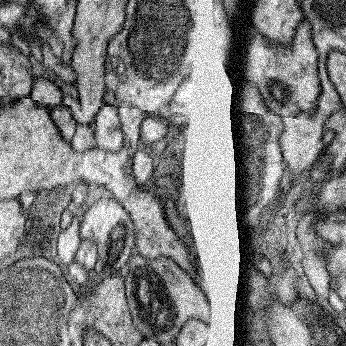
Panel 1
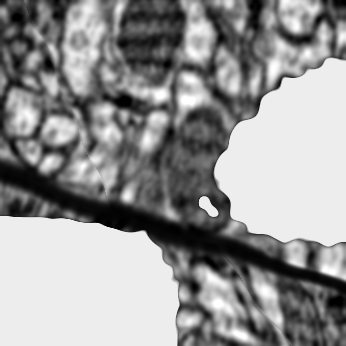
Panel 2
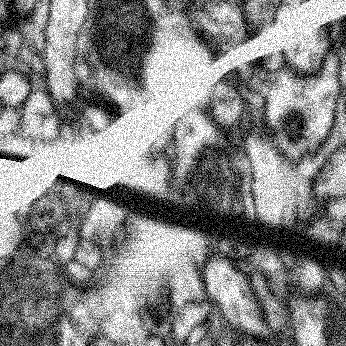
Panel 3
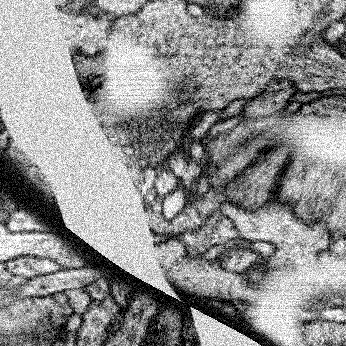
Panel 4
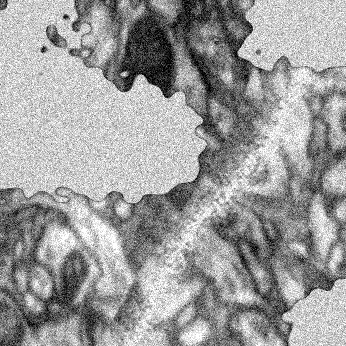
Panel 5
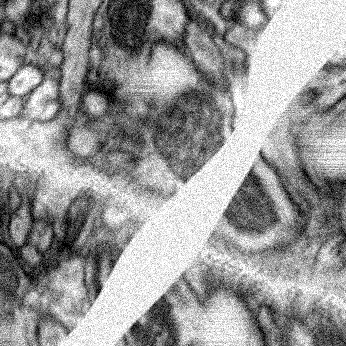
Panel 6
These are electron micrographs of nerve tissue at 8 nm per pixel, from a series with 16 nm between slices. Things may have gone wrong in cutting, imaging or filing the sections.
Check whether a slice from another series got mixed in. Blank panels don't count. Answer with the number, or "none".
4

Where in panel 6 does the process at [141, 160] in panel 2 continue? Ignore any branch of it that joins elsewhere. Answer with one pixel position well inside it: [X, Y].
[138, 109]

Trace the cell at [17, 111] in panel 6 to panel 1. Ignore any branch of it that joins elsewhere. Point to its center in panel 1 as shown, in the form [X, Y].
[85, 139]

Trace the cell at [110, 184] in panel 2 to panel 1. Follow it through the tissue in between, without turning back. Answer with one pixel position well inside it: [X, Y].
[144, 165]

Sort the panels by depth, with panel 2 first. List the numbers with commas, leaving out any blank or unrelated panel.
2, 5, 3, 6, 1

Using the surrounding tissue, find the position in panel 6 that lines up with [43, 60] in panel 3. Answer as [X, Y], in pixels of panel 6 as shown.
[60, 51]

